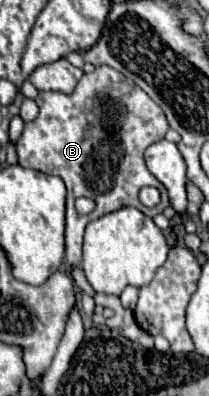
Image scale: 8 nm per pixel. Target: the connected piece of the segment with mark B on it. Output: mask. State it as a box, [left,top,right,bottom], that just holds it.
[16,83,170,267]

